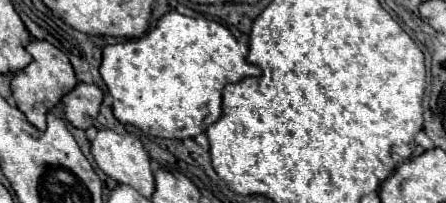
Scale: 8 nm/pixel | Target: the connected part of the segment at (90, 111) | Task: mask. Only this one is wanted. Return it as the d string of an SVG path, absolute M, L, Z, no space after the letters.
M77 83L75 89L61 99L65 117L73 127L79 129L93 127L101 101L103 101L101 89L97 85L87 85L87 83Z

